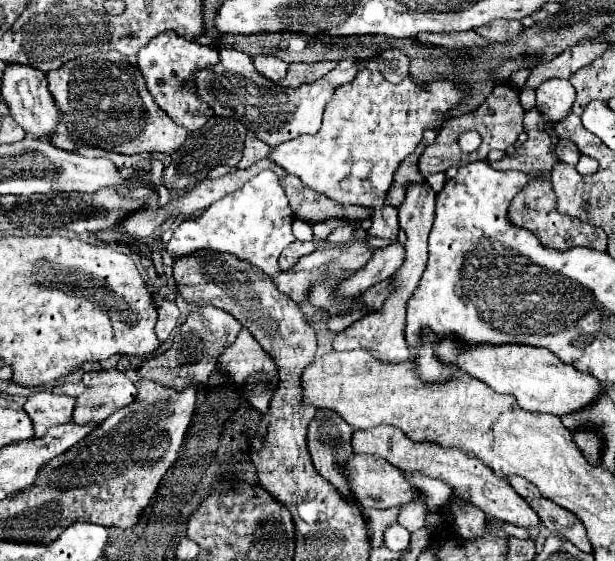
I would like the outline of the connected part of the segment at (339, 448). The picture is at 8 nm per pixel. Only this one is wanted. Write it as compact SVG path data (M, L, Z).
M317 409L313 421L307 427L307 447L315 469L347 499L353 497L349 497L349 487L345 485L345 481L341 481L337 469L333 469L333 463L337 465L341 457L353 455L351 433L353 427L341 421L341 417L331 409Z

